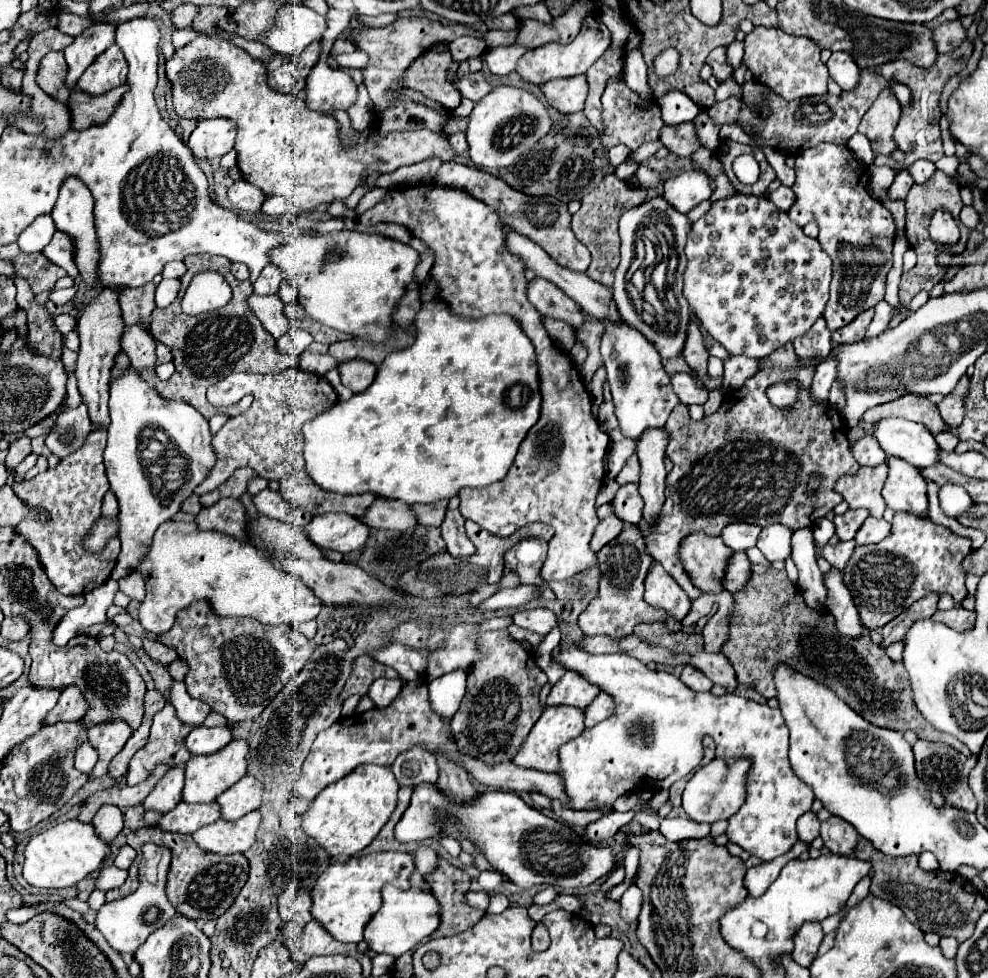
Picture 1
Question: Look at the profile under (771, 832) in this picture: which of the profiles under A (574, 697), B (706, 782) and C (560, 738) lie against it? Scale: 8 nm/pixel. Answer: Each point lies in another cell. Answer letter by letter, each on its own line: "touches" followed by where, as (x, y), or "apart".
A: touches (585, 678)
B: touches (745, 795)
C: touches (563, 744)

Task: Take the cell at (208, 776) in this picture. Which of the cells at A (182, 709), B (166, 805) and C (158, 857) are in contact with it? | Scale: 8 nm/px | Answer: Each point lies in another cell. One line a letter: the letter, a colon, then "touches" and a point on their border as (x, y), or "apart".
A: apart
B: touches (184, 783)
C: apart

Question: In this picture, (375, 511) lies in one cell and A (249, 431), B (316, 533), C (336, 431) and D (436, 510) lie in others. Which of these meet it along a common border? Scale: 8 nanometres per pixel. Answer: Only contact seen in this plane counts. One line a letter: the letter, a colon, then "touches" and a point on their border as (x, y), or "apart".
A: touches (368, 506)
B: touches (364, 523)
C: touches (395, 499)
D: touches (414, 514)

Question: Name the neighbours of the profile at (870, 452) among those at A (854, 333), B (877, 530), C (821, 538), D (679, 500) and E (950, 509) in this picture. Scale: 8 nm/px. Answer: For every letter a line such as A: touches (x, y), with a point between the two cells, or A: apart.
A: apart
B: apart
C: apart
D: touches (855, 458)
E: apart

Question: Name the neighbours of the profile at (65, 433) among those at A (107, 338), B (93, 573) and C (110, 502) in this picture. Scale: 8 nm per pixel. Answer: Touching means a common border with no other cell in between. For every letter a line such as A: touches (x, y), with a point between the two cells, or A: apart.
A: touches (88, 413)
B: touches (81, 444)
C: apart

